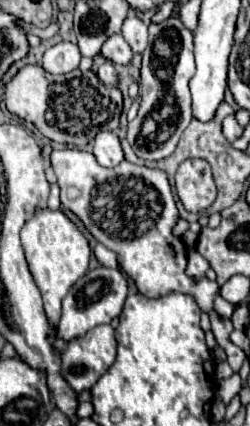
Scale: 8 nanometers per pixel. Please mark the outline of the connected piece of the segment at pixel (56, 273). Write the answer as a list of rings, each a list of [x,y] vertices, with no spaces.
[[[44,208],[42,212],[36,212],[24,224],[22,246],[24,246],[24,252],[26,252],[26,260],[28,260],[30,272],[34,276],[34,282],[38,284],[38,288],[42,292],[44,312],[48,316],[48,322],[50,322],[52,328],[56,328],[60,314],[62,314],[64,296],[76,284],[76,280],[82,278],[88,270],[88,262],[90,262],[90,256],[92,256],[90,242],[62,210]]]

